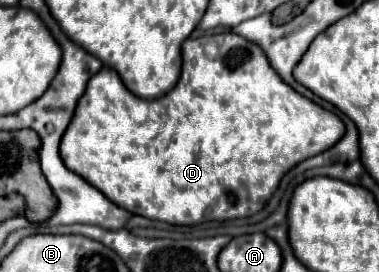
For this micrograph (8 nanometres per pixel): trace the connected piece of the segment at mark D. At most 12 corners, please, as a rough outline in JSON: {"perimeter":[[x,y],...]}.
{"perimeter":[[246,38],[156,100],[86,86],[64,166],[136,216],[246,218],[344,134]]}

